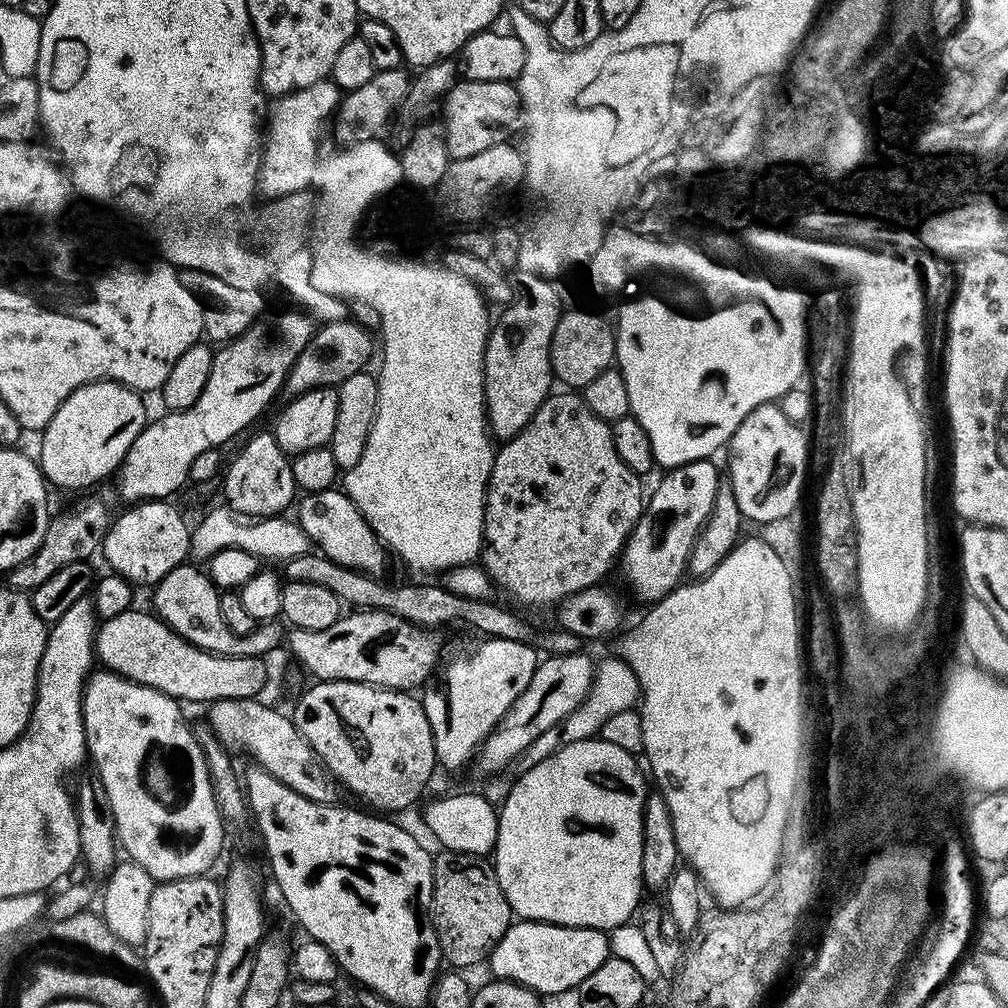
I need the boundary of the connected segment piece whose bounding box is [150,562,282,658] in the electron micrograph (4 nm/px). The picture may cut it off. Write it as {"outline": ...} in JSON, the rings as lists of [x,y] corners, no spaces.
{"outline":[[[192,562],[179,564],[165,577],[162,577],[154,586],[150,604],[155,615],[159,616],[165,624],[170,625],[183,640],[219,656],[258,656],[263,658],[268,651],[281,647],[282,644],[282,632],[280,636],[279,623],[276,622],[257,623],[256,629],[245,636],[234,634],[234,630],[230,630],[230,626],[226,626],[226,618],[222,618],[220,613],[220,592],[216,585],[209,579],[209,573],[203,567],[202,569],[195,568]]]}

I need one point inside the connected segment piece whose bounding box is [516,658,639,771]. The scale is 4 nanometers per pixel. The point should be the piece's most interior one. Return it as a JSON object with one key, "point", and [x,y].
{"point":[614,688]}

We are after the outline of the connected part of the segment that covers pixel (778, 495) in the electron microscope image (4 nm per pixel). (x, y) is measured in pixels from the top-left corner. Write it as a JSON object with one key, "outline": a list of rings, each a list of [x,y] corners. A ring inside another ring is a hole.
{"outline":[[[773,402],[750,410],[728,439],[726,473],[733,483],[734,498],[745,521],[753,520],[756,526],[761,526],[795,513],[804,488],[804,467],[808,460],[810,464],[810,444],[808,448],[802,429],[782,412],[779,403]]]}

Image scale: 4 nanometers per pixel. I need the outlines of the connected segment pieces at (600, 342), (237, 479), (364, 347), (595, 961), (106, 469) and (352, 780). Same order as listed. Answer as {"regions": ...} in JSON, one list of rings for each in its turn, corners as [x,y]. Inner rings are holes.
{"regions":[[[[569,307],[558,318],[549,356],[552,359],[552,373],[555,379],[569,389],[582,390],[590,382],[594,382],[598,374],[613,367],[616,359],[616,334],[613,325],[607,324],[596,312]]],[[[271,431],[258,433],[241,446],[240,453],[229,464],[227,461],[223,480],[224,500],[229,504],[225,505],[240,518],[279,517],[293,507],[298,496],[289,453],[280,449]]],[[[352,318],[327,321],[312,335],[310,342],[294,362],[285,380],[284,392],[287,397],[300,396],[309,389],[337,387],[351,374],[363,371],[372,354],[374,344],[371,331]],[[321,328],[321,329],[320,329]]],[[[521,919],[514,922],[506,930],[506,934],[494,946],[492,955],[488,957],[487,967],[492,967],[491,975],[498,980],[511,980],[514,984],[523,984],[541,997],[556,996],[559,992],[571,993],[579,988],[580,983],[602,962],[606,962],[610,955],[610,936],[603,928],[571,928],[565,924],[542,924],[539,920]]],[[[96,380],[74,390],[74,394],[58,406],[58,414],[50,418],[39,437],[38,463],[45,481],[53,489],[88,488],[108,475],[111,477],[145,426],[144,400],[141,393],[113,380]]],[[[322,680],[313,683],[313,688],[309,692],[304,692],[300,696],[300,701],[296,704],[296,709],[290,712],[290,717],[297,730],[306,738],[308,745],[316,752],[318,759],[324,763],[330,775],[339,783],[341,789],[353,792],[360,800],[365,800],[367,807],[372,810],[379,810],[384,814],[396,814],[403,808],[408,808],[424,792],[424,787],[428,784],[428,779],[432,776],[432,771],[437,771],[436,747],[434,746],[434,734],[430,730],[430,718],[426,718],[426,710],[419,699],[416,700],[411,691],[397,690],[394,688],[376,688],[372,684],[362,682],[350,682],[349,680]]]]}

